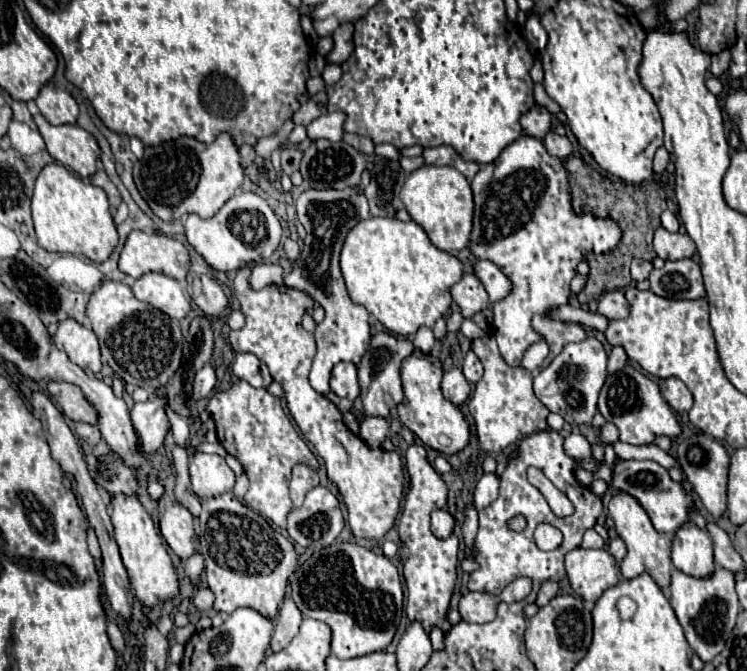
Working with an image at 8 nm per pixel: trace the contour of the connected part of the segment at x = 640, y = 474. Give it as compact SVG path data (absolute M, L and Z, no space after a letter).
M627 459L627 461L617 461L613 467L613 477L611 477L611 487L615 491L627 493L635 497L641 507L647 511L651 523L659 533L675 533L685 521L689 521L689 505L693 499L683 491L683 487L675 481L671 481L669 471L661 467L655 461L637 461L637 459Z

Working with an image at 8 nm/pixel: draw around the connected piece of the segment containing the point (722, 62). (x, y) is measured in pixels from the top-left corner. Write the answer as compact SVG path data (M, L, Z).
M725 49L725 51L721 51L721 53L717 53L717 55L711 55L711 73L715 75L715 77L719 77L723 71L727 71L727 67L729 67L729 61L731 61L731 53Z

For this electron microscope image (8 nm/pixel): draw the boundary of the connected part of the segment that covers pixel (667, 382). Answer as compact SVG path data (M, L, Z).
M677 377L663 379L659 387L661 387L661 395L671 405L673 411L683 413L683 411L689 411L693 407L693 395L681 379L677 379Z

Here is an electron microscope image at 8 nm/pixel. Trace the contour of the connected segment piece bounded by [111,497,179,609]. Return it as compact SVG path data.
M115 497L111 501L111 521L115 525L115 541L121 551L123 565L127 569L129 581L135 597L141 601L143 607L153 609L165 601L171 601L179 595L177 571L171 563L171 557L155 531L153 519L139 503L137 497Z

